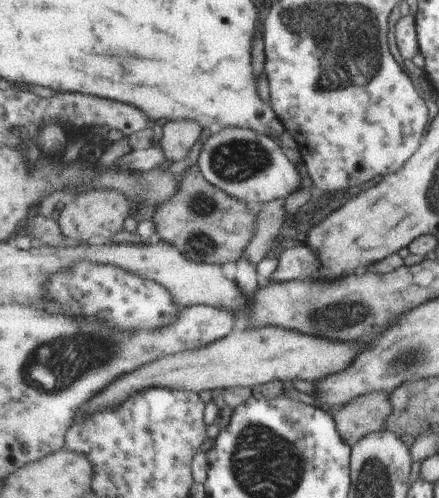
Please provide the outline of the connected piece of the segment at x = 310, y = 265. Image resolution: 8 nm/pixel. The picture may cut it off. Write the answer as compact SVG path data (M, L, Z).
M301 239L297 240L294 247L285 250L279 259L279 266L275 274L268 282L291 282L291 280L305 280L305 278L316 277L319 274L319 258L313 250L309 250L307 243Z

